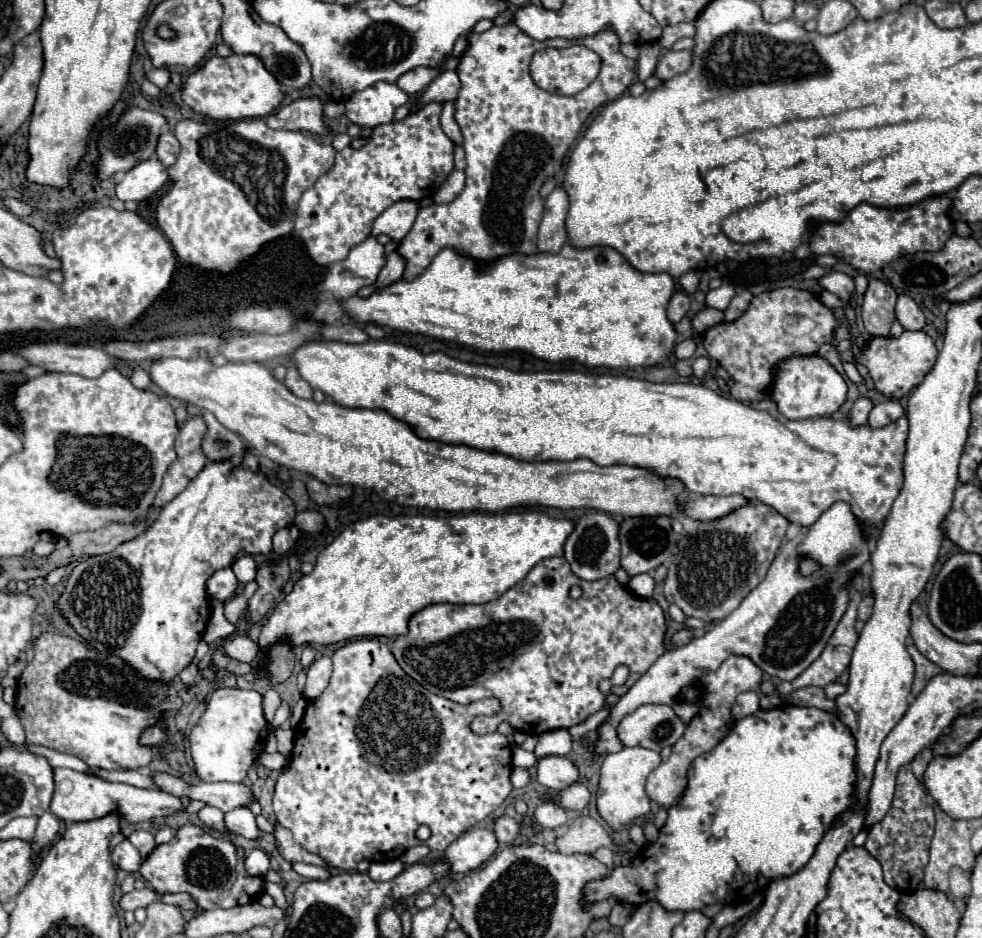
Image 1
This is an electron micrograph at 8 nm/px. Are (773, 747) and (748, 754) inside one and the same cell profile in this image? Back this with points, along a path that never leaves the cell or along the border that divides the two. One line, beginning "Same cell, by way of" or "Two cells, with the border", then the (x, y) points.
Same cell, by way of (764, 745)

